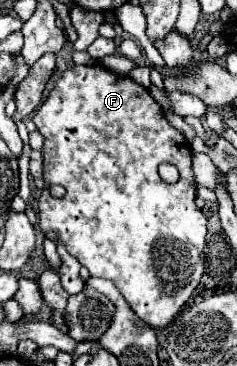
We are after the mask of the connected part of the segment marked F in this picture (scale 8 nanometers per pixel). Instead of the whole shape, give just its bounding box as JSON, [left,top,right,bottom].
[33,65,207,329]

